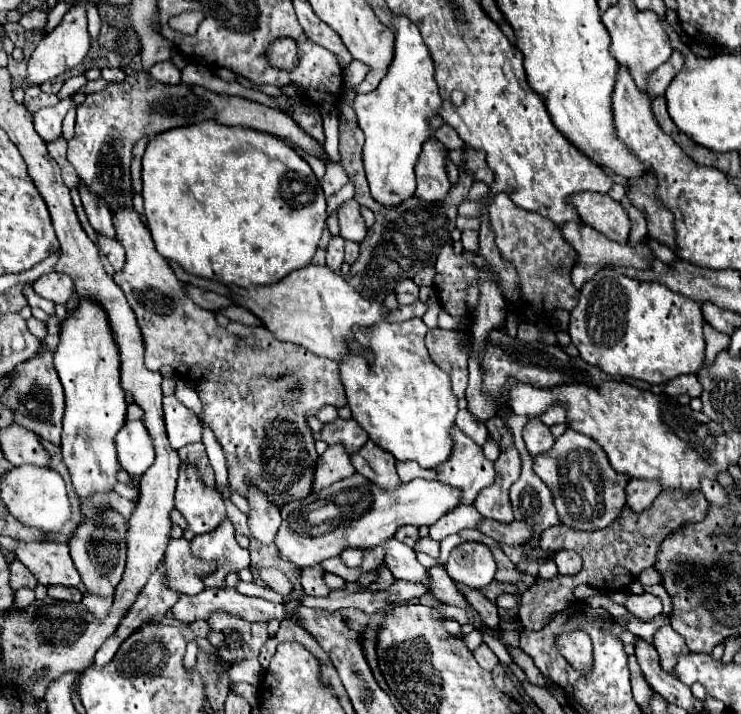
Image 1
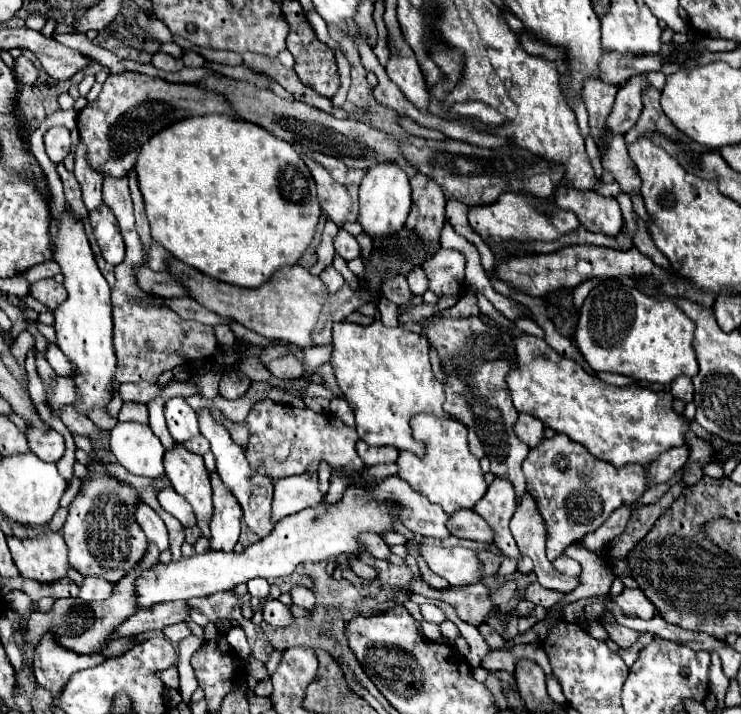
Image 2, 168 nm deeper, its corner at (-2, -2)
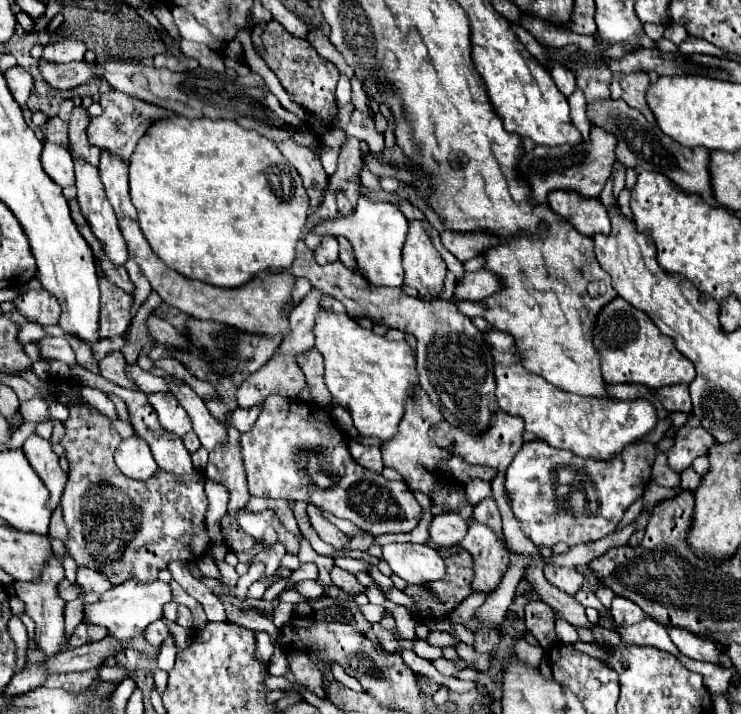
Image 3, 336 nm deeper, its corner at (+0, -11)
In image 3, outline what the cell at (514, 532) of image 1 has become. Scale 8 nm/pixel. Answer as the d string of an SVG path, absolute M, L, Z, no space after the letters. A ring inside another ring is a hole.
M445 513L445 515L435 515L429 527L431 539L437 545L443 547L451 547L451 545L459 545L463 541L463 537L467 535L469 525L465 519L461 519L457 513Z

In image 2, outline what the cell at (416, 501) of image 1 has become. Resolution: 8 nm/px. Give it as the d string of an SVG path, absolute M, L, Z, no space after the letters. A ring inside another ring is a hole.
M349 486L339 504L327 506L321 502L319 506L311 506L307 510L301 510L299 514L291 514L279 520L267 538L251 544L241 554L211 550L205 554L195 554L187 560L183 558L179 562L159 562L151 570L139 574L139 578L135 580L135 600L139 608L151 608L159 602L189 600L195 596L209 596L221 590L233 590L235 586L245 584L251 578L289 576L293 574L297 564L331 560L345 552L359 556L361 552L365 552L365 548L357 542L357 536L361 532L389 532L391 526L397 522L397 516L397 506L389 508L385 504L377 504L377 500L365 488Z

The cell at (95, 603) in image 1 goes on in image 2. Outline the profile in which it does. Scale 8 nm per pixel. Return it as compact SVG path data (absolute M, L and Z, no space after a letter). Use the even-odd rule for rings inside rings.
M85 578L83 584L81 584L81 592L79 592L79 598L81 600L105 600L111 596L111 590L113 590L113 584L103 580L103 578Z

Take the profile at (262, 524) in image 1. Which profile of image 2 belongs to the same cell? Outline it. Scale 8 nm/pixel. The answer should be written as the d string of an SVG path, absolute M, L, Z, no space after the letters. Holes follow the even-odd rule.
M207 408L197 410L199 416L199 430L201 434L211 442L211 452L215 454L215 462L217 462L217 472L221 476L221 480L225 482L225 486L235 494L235 498L239 500L241 508L243 508L243 518L249 526L251 532L255 532L259 538L267 536L273 528L269 516L271 516L271 500L273 500L273 482L267 476L259 476L249 468L249 462L245 460L245 452L241 446L237 446L229 434L229 430L211 416L211 412Z

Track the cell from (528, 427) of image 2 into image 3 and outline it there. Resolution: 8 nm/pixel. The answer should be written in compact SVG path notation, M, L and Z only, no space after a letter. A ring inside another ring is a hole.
M499 409L495 415L495 421L493 421L493 427L489 429L489 435L485 435L485 439L473 439L471 435L465 435L463 431L457 431L457 427L449 427L449 423L443 421L441 427L437 427L437 431L433 431L433 439L437 439L437 443L441 443L441 445L453 447L453 453L463 457L467 463L489 465L489 467L505 473L513 461L513 457L517 455L517 451L523 445L523 419L513 417Z

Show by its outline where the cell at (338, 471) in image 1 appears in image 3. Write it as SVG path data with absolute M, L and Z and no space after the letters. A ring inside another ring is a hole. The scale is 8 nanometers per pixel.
M273 509L261 511L261 513L249 513L249 511L241 511L241 515L237 515L237 523L241 525L241 529L245 533L249 533L257 543L263 541L263 533L267 527L271 527L273 519L277 519Z

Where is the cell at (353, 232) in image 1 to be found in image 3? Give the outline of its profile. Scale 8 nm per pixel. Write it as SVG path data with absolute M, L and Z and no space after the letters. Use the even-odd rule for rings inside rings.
M277 143L277 147L303 177L303 185L311 199L311 209L317 211L327 187L327 173L319 161L319 155L313 155L313 151L305 151L305 147L293 147L293 143Z

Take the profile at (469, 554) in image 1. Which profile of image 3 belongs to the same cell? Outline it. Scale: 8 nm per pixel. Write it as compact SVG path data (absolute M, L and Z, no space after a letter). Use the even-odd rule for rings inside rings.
M391 543L383 547L383 559L395 575L413 585L423 585L447 577L445 559L427 545Z

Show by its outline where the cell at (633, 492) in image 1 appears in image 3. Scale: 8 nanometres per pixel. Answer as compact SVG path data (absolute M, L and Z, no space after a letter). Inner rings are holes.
M689 415L687 423L677 429L675 445L667 451L669 467L675 473L683 473L697 457L707 457L713 443L715 439L701 427L701 423L697 423L697 419L693 419L693 415Z

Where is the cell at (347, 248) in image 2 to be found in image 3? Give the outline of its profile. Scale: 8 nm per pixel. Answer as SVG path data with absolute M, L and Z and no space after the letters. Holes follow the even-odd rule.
M325 237L323 243L315 249L315 259L321 265L337 261L339 259L339 243L337 243L337 239L335 237Z

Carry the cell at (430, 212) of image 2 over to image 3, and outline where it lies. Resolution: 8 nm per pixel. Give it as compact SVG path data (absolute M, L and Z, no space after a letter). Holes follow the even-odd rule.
M411 219L409 233L403 247L405 285L415 287L419 295L439 295L447 265L439 251L431 243L431 235L425 229L425 221Z

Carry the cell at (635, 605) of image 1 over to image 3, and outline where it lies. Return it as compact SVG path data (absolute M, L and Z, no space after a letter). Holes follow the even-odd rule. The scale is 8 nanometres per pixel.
M615 597L613 605L611 605L611 615L617 619L617 623L621 625L635 625L641 623L645 619L645 613L641 611L639 605L635 605L633 601L625 599L625 597Z

